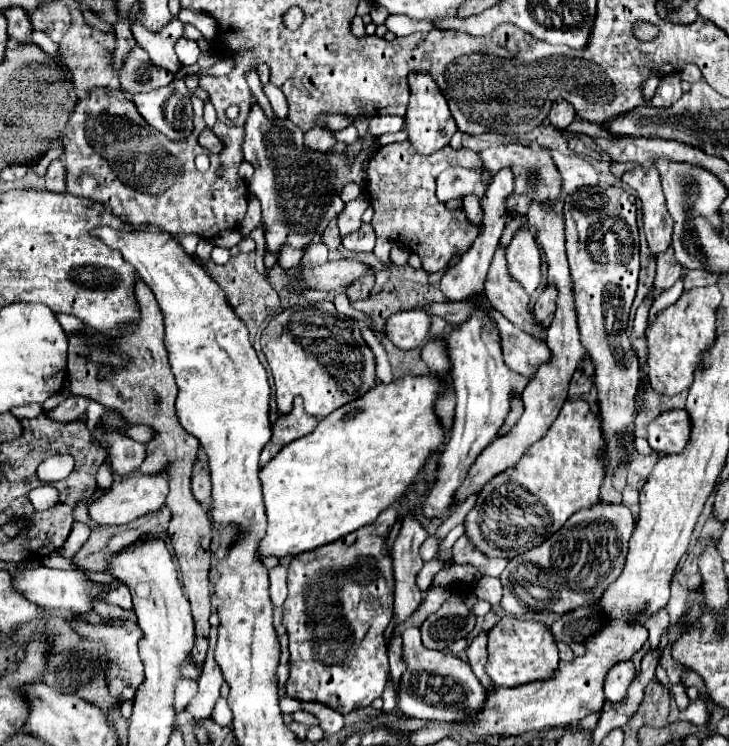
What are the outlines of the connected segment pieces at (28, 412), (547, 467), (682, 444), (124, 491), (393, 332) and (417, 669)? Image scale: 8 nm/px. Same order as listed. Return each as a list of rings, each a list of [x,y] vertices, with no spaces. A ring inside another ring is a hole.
[[[26,403],[26,405],[18,405],[18,407],[12,409],[12,415],[18,417],[18,419],[22,419],[22,417],[32,419],[32,417],[38,417],[40,413],[42,413],[42,405],[40,403]]]
[[[582,399],[566,401],[546,437],[536,441],[522,455],[518,465],[484,485],[476,507],[466,515],[468,539],[488,557],[512,559],[538,547],[554,535],[570,515],[600,503],[600,487],[606,475],[604,461],[600,459],[602,449],[602,427],[588,403]],[[518,487],[526,493],[518,493]]]
[[[668,411],[648,425],[648,445],[664,455],[682,453],[690,443],[690,415],[686,411]]]
[[[130,475],[126,479],[116,479],[112,487],[100,499],[88,505],[90,521],[94,525],[126,525],[146,513],[158,511],[168,495],[168,479],[166,475]]]
[[[414,309],[414,311],[400,311],[394,313],[386,325],[386,337],[398,347],[398,349],[418,349],[424,345],[424,339],[428,337],[430,331],[430,315],[422,309]]]
[[[408,627],[402,633],[404,639],[404,661],[406,671],[400,679],[398,707],[404,715],[426,721],[444,721],[456,719],[464,721],[466,717],[474,717],[478,709],[486,703],[486,689],[480,685],[470,665],[450,653],[430,651],[420,641],[420,631],[416,627]]]

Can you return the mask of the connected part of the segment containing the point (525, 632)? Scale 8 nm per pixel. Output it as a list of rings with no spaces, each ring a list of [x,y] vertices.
[[[504,615],[488,631],[488,663],[486,673],[496,687],[518,687],[530,681],[548,679],[558,665],[558,649],[550,637],[550,629],[540,621],[528,621]]]

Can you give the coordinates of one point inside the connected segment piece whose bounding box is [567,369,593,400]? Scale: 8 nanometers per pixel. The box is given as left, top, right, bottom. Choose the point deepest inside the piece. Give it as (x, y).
(579, 385)

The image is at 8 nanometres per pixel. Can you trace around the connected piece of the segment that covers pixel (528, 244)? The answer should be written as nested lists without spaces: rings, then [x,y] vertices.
[[[520,229],[506,247],[506,261],[510,275],[522,283],[532,295],[540,283],[540,251],[530,229]]]

